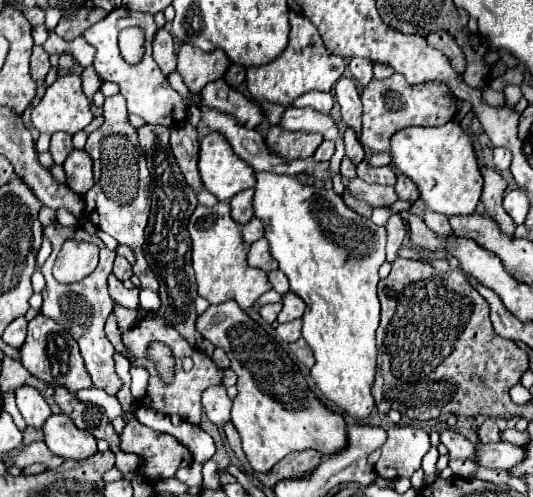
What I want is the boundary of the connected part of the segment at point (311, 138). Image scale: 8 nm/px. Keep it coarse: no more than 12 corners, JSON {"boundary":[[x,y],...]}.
{"boundary":[[271,127],[269,151],[289,161],[311,157],[323,137]]}

